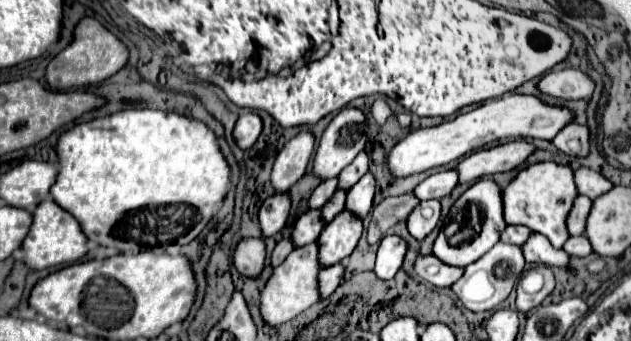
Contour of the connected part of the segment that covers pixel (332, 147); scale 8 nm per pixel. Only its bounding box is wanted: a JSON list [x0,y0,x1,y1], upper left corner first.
[313,107,367,179]

